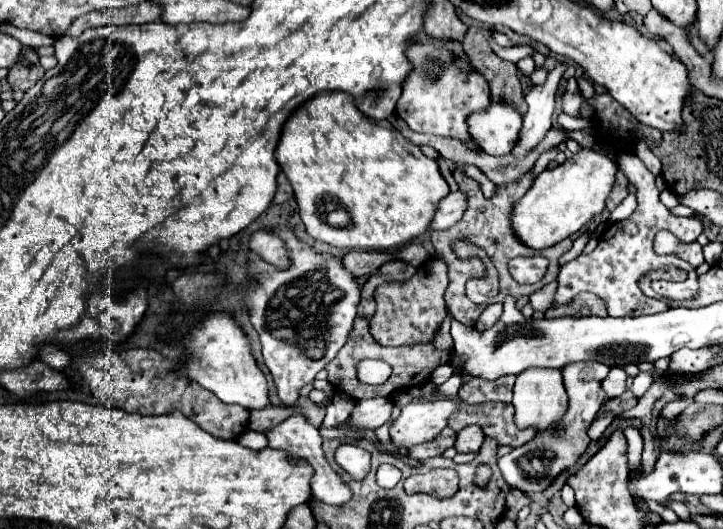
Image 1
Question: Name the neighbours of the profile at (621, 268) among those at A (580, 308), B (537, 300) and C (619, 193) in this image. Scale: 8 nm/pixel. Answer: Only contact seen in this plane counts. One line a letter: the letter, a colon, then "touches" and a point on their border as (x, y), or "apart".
A: touches (587, 292)
B: touches (554, 293)
C: touches (624, 175)

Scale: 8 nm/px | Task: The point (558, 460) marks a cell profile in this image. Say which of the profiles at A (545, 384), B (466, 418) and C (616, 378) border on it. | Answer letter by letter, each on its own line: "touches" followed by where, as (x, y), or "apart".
A: touches (567, 404)
B: touches (526, 442)
C: touches (601, 385)

